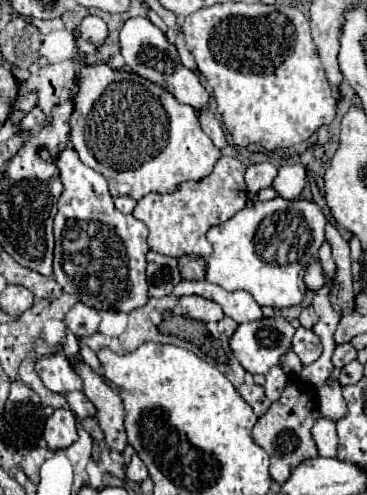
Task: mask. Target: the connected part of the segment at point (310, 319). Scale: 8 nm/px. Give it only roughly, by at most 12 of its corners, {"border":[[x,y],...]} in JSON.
{"border":[[312,306],[303,309],[301,326],[312,329],[318,320]]}

